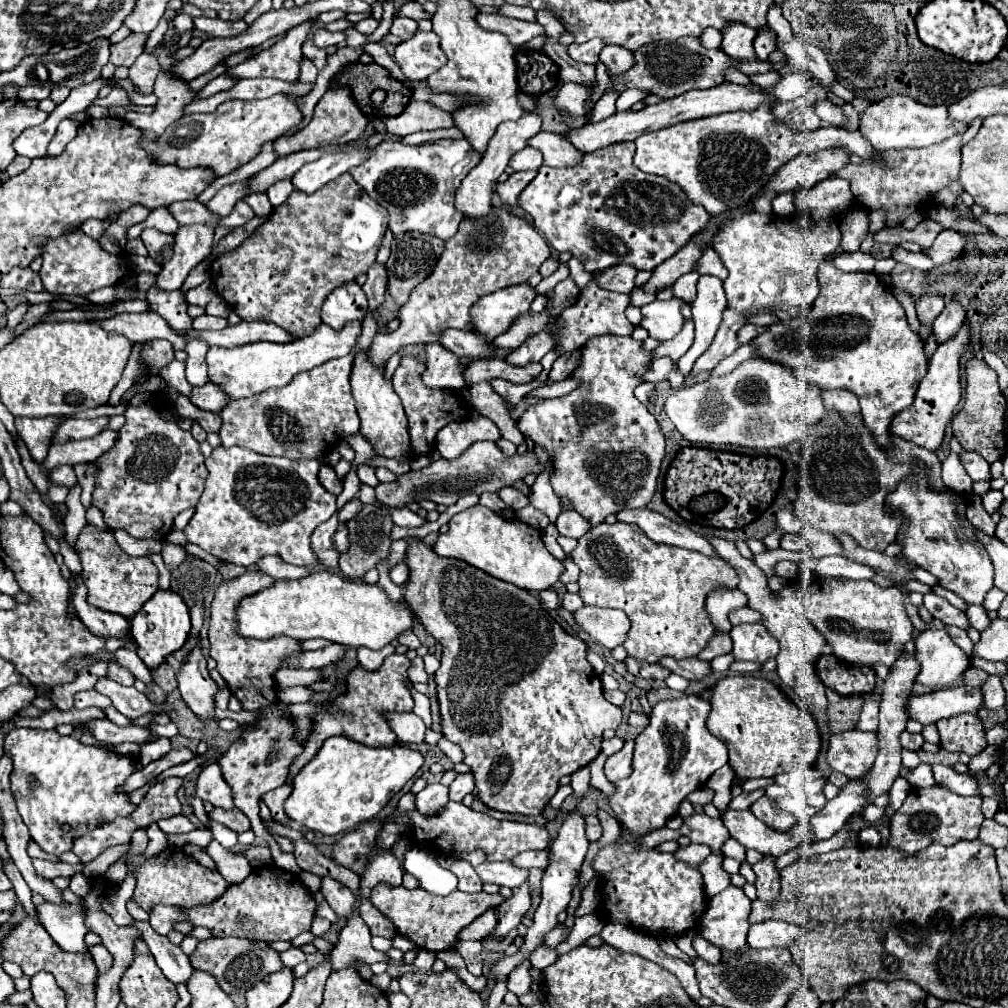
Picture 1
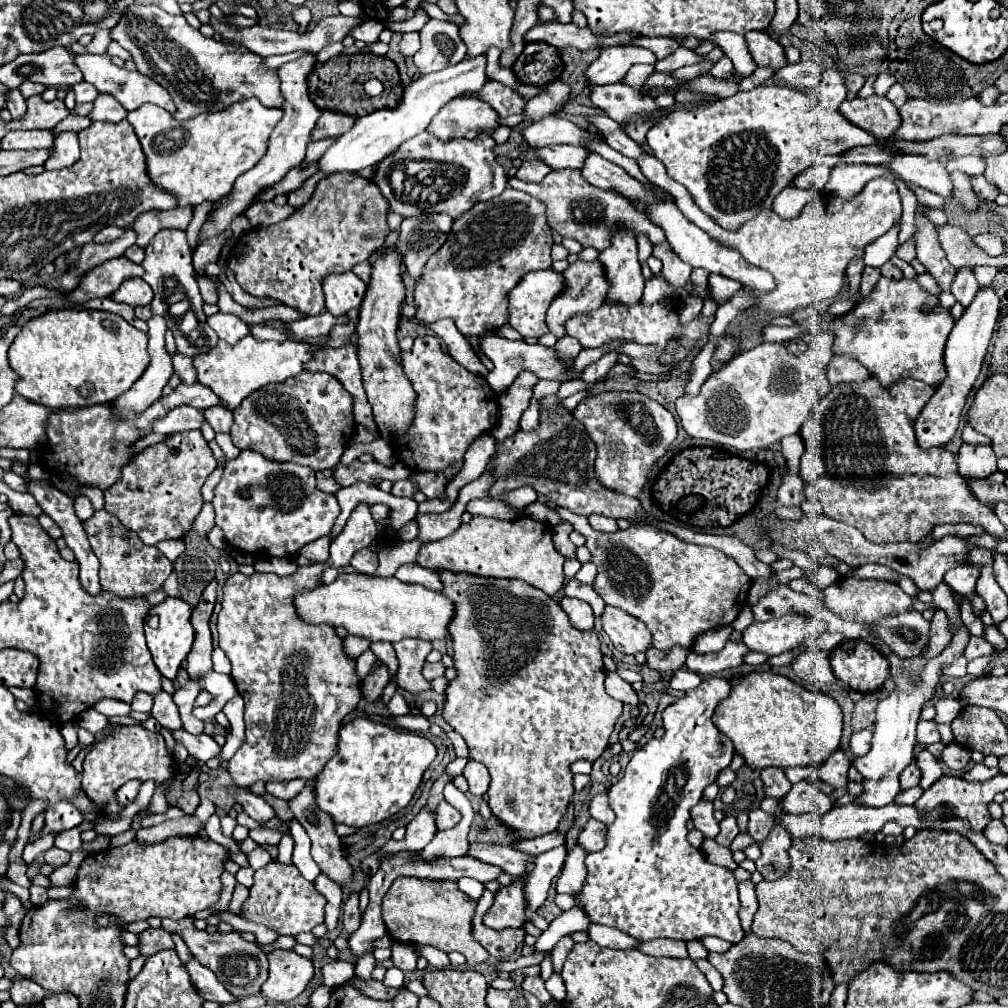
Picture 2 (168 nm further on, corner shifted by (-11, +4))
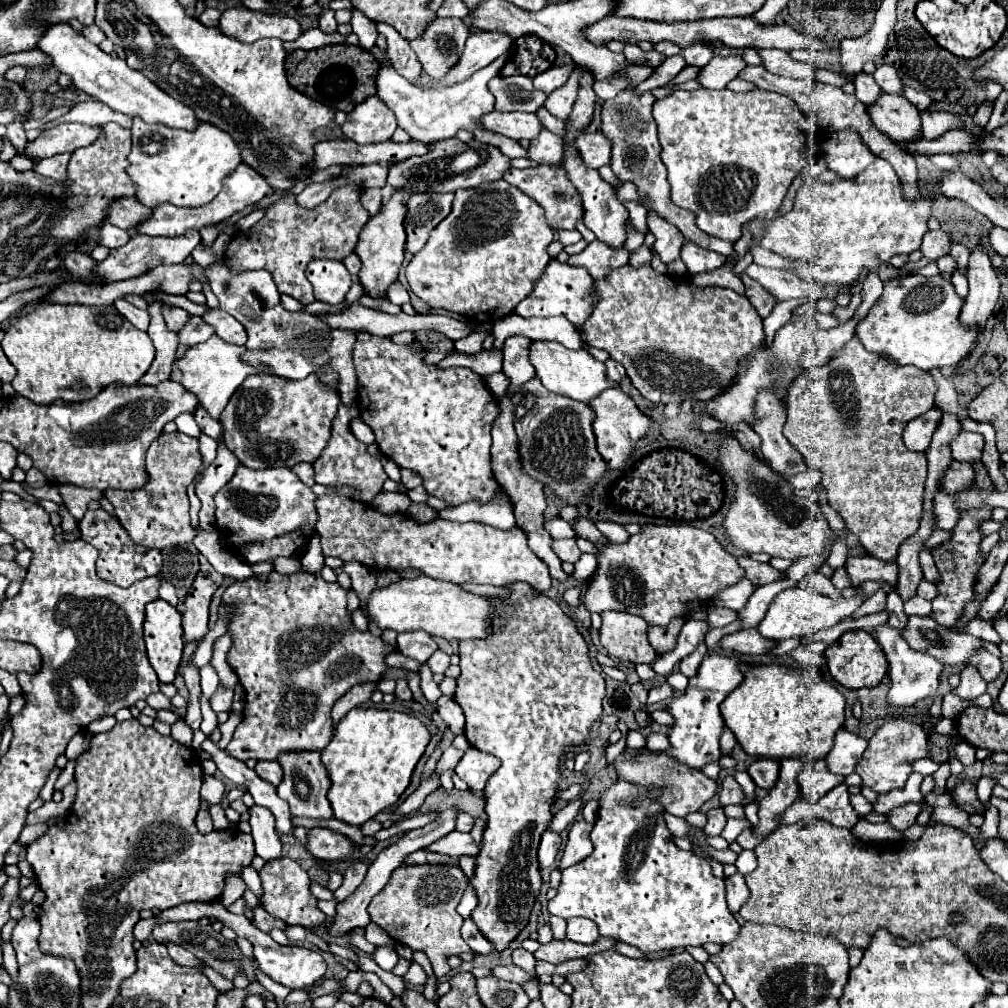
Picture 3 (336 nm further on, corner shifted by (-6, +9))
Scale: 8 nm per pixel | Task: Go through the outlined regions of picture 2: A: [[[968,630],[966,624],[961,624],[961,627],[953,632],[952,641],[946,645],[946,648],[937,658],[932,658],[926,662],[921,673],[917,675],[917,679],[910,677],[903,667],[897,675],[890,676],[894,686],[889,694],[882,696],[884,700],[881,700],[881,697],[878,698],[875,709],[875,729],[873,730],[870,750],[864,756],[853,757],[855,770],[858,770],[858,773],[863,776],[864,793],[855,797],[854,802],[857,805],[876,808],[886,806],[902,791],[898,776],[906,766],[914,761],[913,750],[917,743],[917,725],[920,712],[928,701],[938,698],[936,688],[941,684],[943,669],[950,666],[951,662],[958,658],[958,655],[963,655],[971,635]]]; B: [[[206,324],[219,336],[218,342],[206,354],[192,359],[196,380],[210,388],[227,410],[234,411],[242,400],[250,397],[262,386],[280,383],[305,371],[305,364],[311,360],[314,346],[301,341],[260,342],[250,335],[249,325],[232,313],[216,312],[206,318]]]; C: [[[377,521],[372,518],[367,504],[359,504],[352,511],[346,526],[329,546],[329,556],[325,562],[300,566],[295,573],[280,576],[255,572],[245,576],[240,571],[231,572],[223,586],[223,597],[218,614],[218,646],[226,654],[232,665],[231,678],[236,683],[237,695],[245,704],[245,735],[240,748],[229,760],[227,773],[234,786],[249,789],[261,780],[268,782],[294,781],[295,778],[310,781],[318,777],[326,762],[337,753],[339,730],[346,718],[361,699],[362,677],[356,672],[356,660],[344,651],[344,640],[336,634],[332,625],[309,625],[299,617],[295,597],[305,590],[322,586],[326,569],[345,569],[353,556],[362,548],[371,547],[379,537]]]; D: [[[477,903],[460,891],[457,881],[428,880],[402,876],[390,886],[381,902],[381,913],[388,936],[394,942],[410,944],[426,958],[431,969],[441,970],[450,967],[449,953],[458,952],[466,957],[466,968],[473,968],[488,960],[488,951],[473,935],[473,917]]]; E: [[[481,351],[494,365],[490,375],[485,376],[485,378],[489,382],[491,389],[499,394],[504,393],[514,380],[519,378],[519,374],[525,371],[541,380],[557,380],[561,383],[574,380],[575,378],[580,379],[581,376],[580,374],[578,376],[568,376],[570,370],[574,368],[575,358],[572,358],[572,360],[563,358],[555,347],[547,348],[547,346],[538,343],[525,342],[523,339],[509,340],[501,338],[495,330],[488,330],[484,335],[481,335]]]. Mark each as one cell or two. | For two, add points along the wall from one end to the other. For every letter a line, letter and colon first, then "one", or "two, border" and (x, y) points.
A: one
B: two, border (249, 335), (245, 335), (233, 344), (224, 339), (219, 339)
C: one
D: two, border (413, 945), (432, 945), (448, 953)
E: one

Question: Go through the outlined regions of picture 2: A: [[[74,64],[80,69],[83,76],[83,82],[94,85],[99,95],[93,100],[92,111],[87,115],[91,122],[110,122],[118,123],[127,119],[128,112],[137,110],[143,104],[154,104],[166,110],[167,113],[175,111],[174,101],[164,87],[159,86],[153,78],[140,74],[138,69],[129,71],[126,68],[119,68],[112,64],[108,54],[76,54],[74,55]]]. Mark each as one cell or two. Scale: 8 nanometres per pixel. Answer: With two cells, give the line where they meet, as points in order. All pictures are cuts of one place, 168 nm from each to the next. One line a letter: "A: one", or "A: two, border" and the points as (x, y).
A: two, border (99, 95), (111, 95), (128, 111)

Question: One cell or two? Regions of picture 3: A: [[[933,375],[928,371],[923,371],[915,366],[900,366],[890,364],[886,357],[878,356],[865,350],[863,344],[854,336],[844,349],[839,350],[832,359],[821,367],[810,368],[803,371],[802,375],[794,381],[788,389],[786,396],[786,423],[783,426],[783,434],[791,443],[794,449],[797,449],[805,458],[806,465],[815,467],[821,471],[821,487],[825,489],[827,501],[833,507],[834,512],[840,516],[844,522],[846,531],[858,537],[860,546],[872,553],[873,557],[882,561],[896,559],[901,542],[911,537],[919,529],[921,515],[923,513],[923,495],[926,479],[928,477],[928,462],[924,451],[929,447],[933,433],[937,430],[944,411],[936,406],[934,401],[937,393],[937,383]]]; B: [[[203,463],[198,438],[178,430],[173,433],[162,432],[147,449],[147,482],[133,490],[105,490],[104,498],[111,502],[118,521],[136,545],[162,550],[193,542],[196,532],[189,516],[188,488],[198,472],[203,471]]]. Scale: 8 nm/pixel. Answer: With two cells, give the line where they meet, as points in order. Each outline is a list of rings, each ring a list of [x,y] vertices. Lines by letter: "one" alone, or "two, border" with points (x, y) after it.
A: two, border (935, 406), (915, 416), (902, 431), (904, 444), (911, 450), (923, 452)
B: one

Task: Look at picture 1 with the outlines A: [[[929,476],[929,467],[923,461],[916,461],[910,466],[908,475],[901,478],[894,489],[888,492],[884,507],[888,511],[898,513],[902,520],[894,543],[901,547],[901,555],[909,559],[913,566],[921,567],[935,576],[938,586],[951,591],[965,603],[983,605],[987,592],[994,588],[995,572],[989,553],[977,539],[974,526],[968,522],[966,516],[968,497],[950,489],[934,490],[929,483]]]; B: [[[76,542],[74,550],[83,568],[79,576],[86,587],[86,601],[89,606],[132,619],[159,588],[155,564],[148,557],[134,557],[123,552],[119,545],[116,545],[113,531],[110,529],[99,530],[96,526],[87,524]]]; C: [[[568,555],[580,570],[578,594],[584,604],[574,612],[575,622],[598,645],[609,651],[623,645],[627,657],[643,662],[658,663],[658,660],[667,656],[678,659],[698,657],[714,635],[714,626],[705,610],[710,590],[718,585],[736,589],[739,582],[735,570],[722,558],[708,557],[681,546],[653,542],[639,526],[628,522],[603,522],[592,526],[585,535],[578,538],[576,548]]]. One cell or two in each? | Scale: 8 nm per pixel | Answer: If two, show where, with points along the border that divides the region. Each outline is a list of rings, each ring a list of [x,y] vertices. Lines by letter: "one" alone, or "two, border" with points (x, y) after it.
A: one
B: one
C: two, border (584, 605), (619, 608), (630, 622), (625, 638), (622, 641), (623, 644)

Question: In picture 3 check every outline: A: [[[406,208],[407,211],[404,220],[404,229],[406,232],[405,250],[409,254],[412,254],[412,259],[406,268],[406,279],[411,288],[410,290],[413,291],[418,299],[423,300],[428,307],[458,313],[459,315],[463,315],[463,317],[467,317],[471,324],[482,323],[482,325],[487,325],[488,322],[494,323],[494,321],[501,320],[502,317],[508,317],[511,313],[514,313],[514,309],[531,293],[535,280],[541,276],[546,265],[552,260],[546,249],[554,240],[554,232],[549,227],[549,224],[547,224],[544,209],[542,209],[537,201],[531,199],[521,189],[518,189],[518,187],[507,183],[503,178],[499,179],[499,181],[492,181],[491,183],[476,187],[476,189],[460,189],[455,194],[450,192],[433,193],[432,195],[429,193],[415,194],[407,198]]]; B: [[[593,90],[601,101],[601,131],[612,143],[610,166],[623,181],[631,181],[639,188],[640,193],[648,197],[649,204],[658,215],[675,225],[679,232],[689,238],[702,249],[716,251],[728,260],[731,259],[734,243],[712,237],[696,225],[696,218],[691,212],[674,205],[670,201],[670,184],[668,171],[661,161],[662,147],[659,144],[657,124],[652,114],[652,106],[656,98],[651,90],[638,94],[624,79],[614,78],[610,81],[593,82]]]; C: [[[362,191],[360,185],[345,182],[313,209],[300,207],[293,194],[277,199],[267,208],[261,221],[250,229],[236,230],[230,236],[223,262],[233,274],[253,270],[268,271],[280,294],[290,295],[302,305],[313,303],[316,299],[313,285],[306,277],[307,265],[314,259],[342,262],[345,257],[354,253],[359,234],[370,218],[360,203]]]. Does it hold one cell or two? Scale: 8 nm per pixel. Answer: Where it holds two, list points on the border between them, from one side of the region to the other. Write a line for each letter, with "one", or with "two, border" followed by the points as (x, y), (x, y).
A: two, border (454, 194), (448, 213), (429, 233), (425, 244), (412, 256)
B: two, border (629, 87), (623, 88), (614, 96), (601, 101)
C: one

